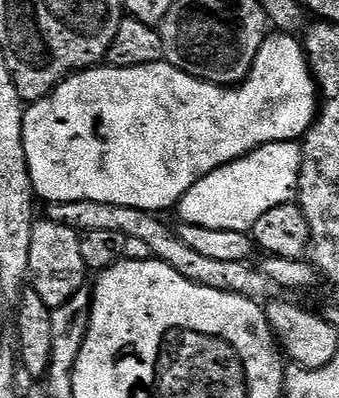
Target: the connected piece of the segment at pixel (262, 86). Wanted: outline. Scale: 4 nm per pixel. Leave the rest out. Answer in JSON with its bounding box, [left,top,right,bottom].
[22,35,320,214]

